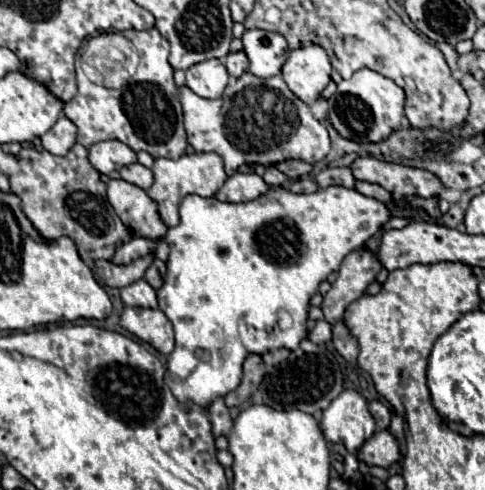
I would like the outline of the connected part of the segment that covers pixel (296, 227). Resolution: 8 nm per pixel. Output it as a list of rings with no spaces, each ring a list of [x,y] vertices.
[[[279,186],[279,188],[269,188],[265,194],[261,194],[255,200],[239,202],[239,204],[219,202],[217,198],[203,198],[203,196],[197,196],[197,194],[189,194],[189,196],[185,196],[181,200],[179,216],[181,216],[181,222],[177,226],[169,228],[169,232],[165,234],[165,240],[169,244],[169,258],[165,262],[167,274],[165,274],[163,286],[157,290],[157,302],[159,302],[159,310],[173,324],[173,332],[175,332],[175,348],[167,356],[167,368],[169,368],[171,374],[175,374],[179,378],[185,378],[185,382],[183,384],[175,384],[171,378],[167,378],[167,384],[171,388],[171,392],[175,394],[175,398],[179,398],[179,402],[191,400],[197,406],[207,408],[215,398],[225,396],[227,392],[231,392],[231,390],[235,390],[239,386],[239,382],[241,382],[241,366],[243,366],[243,360],[247,358],[247,354],[255,353],[261,355],[279,348],[289,350],[297,350],[299,348],[299,342],[303,338],[307,338],[307,318],[309,318],[309,300],[311,300],[311,296],[317,294],[319,284],[323,280],[327,280],[327,276],[341,266],[343,258],[351,250],[357,250],[373,234],[379,232],[379,228],[391,218],[391,210],[381,200],[363,196],[357,190],[345,188],[345,186],[329,186],[329,188],[317,190],[315,194],[293,194],[293,192],[289,192],[289,190]]]

